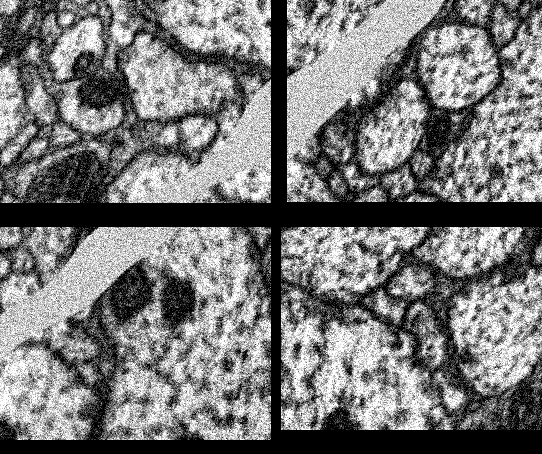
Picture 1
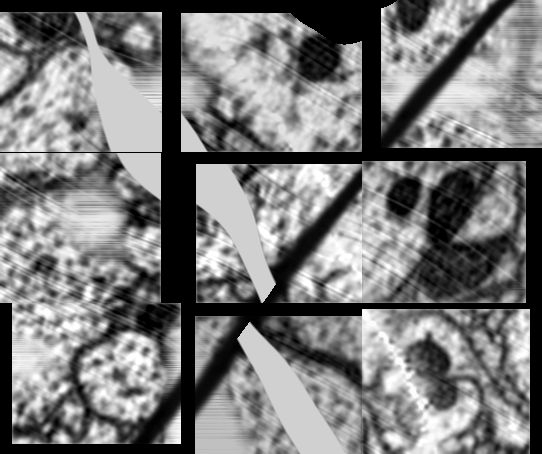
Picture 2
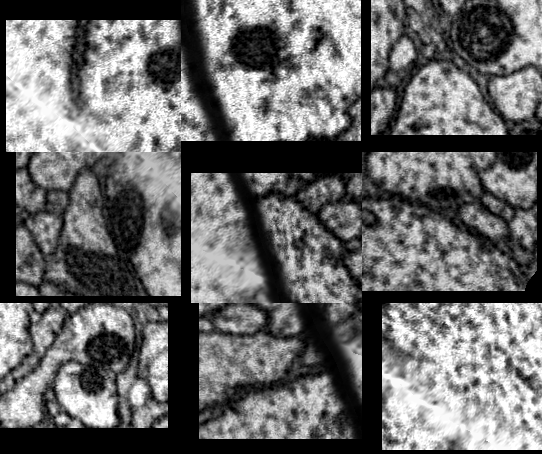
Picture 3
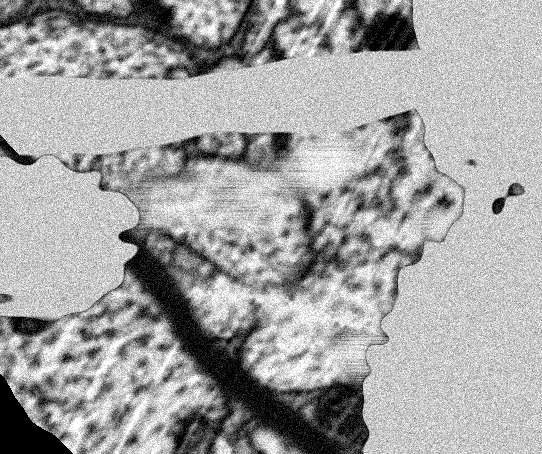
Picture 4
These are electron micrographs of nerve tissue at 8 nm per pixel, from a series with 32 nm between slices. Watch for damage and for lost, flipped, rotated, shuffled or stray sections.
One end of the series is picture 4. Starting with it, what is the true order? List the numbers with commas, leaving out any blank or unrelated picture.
4, 3, 2, 1

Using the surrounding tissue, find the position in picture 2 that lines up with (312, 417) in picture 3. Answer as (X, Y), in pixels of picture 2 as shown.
(238, 397)

